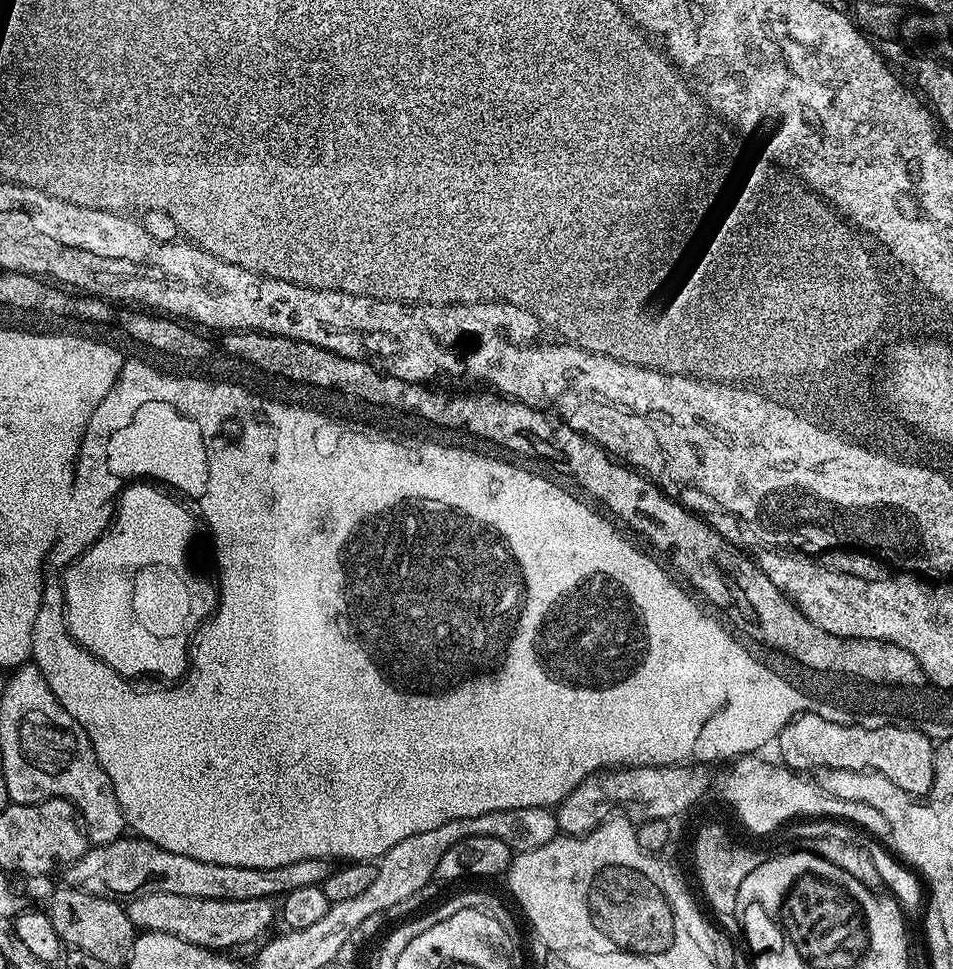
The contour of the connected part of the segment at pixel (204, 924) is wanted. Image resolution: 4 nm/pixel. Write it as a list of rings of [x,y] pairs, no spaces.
[[[151,892],[129,899],[126,911],[133,928],[146,932],[174,934],[191,944],[213,950],[230,950],[234,944],[244,944],[255,936],[263,937],[272,919],[277,919],[278,908],[272,900],[230,902],[210,898],[182,898],[182,894]]]

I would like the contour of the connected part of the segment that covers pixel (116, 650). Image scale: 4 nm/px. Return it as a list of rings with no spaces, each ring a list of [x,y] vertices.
[[[134,478],[134,494],[126,492],[118,498],[114,506],[116,512],[112,516],[112,525],[69,566],[62,572],[62,583],[64,586],[64,619],[68,621],[68,632],[77,644],[91,652],[96,659],[106,666],[110,666],[119,676],[137,678],[136,676],[161,676],[161,681],[176,682],[187,673],[190,667],[190,645],[194,637],[200,631],[202,625],[213,615],[218,603],[218,588],[208,577],[208,568],[204,565],[205,537],[202,535],[201,525],[197,517],[182,504],[182,494],[174,494],[166,482],[150,484],[142,478]]]

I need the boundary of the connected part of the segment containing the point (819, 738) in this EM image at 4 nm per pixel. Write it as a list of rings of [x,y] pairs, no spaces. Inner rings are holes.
[[[801,711],[780,731],[779,744],[779,759],[793,772],[812,774],[821,768],[877,772],[886,774],[894,786],[906,790],[911,796],[925,796],[932,788],[936,773],[933,737],[907,726],[859,728],[817,711]]]

